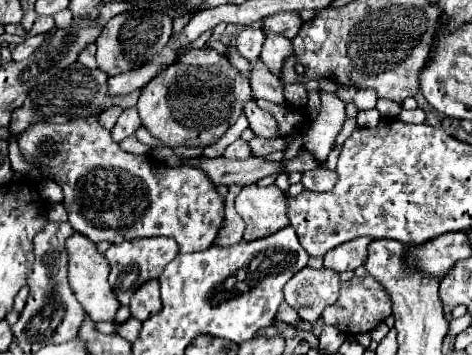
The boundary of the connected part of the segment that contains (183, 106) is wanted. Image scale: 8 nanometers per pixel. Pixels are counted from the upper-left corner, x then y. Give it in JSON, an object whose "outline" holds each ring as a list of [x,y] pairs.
{"outline":[[[202,47],[184,53],[172,67],[152,79],[142,89],[136,109],[142,125],[164,145],[206,149],[236,123],[246,99],[252,99],[250,81],[218,51]]]}

